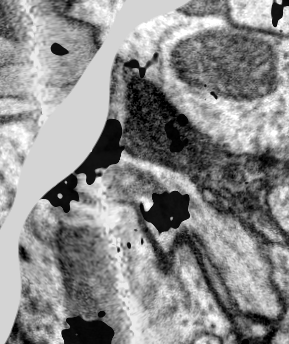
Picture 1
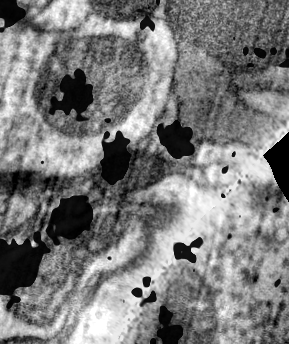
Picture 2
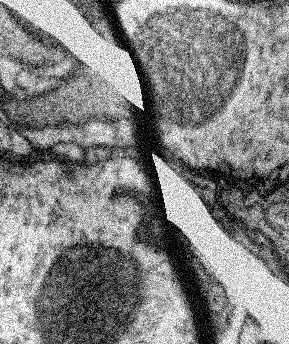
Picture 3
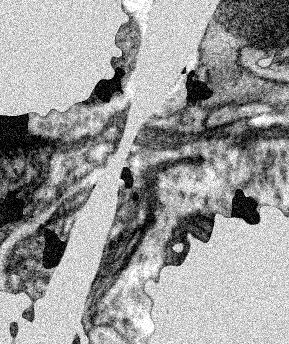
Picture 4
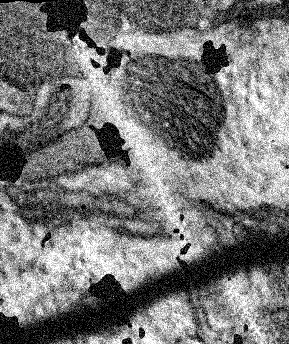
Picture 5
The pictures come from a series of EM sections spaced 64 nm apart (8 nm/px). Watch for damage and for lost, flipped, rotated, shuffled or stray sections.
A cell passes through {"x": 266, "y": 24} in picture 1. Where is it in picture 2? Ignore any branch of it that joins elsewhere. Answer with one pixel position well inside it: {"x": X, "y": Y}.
{"x": 72, "y": 6}

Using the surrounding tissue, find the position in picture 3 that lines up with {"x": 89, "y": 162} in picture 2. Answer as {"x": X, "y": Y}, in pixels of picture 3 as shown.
{"x": 173, "y": 146}

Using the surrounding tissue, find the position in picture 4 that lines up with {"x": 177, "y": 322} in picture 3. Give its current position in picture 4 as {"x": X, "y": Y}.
{"x": 132, "y": 317}

